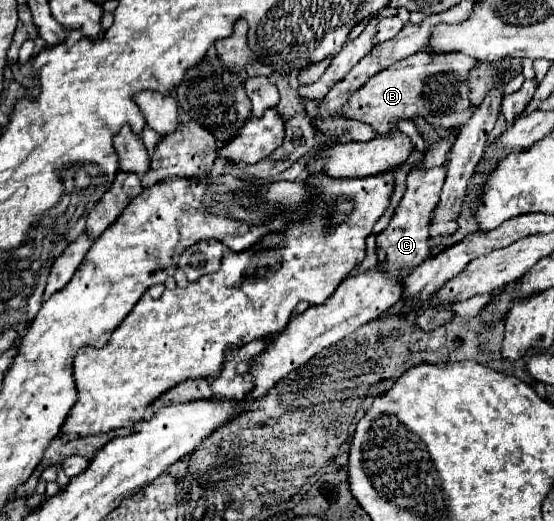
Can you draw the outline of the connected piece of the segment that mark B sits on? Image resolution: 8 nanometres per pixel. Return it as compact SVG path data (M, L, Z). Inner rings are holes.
M418 50L416 54L388 66L380 74L374 74L358 92L352 94L352 98L340 110L340 116L366 122L376 132L384 134L400 120L466 112L472 106L468 72L476 66L478 60L462 52L430 54L428 50Z

